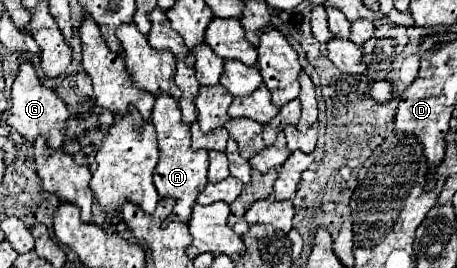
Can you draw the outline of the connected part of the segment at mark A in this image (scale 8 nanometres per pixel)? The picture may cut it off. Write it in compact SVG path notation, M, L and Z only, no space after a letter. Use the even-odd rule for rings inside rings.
M159 94L155 98L151 120L157 128L157 142L159 142L159 164L157 164L155 174L153 174L157 192L159 192L161 198L175 198L175 208L173 208L173 214L171 214L169 220L187 222L199 192L209 182L207 180L209 154L207 154L207 150L191 150L189 124L185 124L181 120L177 100L171 98L169 94Z

